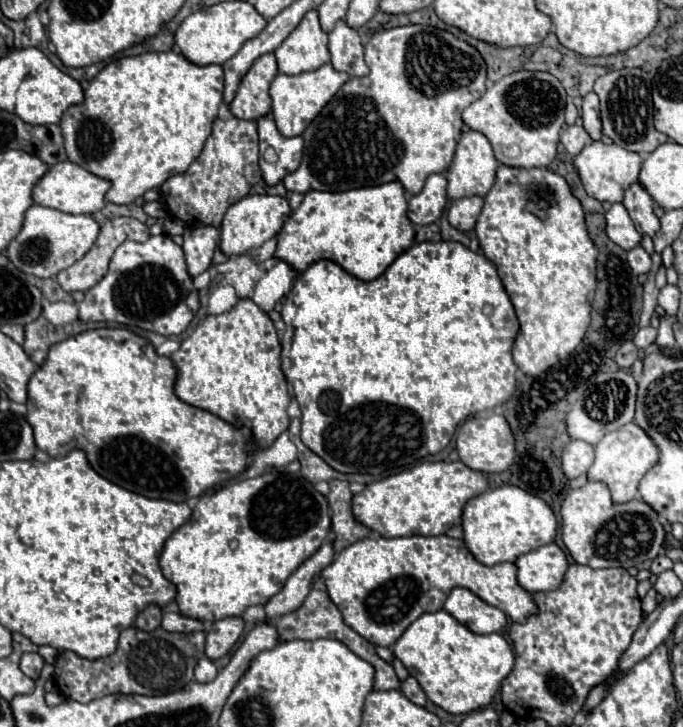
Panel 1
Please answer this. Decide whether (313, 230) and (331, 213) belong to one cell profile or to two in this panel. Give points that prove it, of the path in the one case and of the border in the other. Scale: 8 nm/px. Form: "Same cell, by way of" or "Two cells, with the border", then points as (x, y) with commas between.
Same cell, by way of (322, 221)

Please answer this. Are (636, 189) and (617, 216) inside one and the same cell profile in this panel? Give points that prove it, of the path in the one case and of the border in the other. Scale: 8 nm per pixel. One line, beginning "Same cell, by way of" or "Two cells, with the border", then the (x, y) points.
Two cells, with the border (623, 203), (623, 206), (625, 206), (627, 212), (629, 213), (629, 216), (631, 217), (631, 220), (634, 222), (637, 232), (640, 232), (642, 235)

